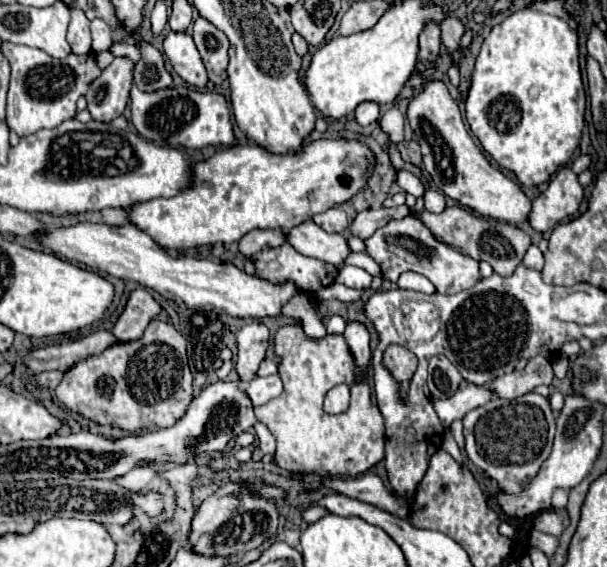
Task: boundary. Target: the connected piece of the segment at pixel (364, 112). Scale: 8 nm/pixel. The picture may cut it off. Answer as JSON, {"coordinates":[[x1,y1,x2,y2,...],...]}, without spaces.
{"coordinates":[[368,101,366,103,360,103,354,113,356,113,358,125,370,125,370,123,378,121,378,117,380,117,378,105,376,103,368,103]]}

